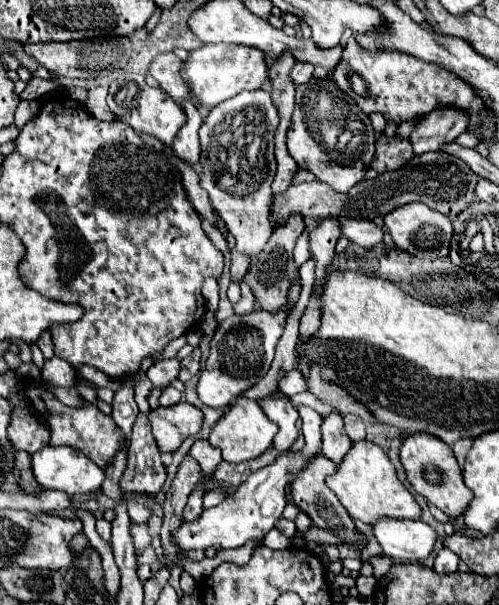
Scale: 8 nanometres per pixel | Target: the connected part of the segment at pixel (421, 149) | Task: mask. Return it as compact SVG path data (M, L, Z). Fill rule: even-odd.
M445 107L435 109L433 113L423 115L409 137L413 145L415 155L423 155L429 151L441 151L445 143L453 143L457 135L465 131L465 123L469 123L469 117L463 111Z

